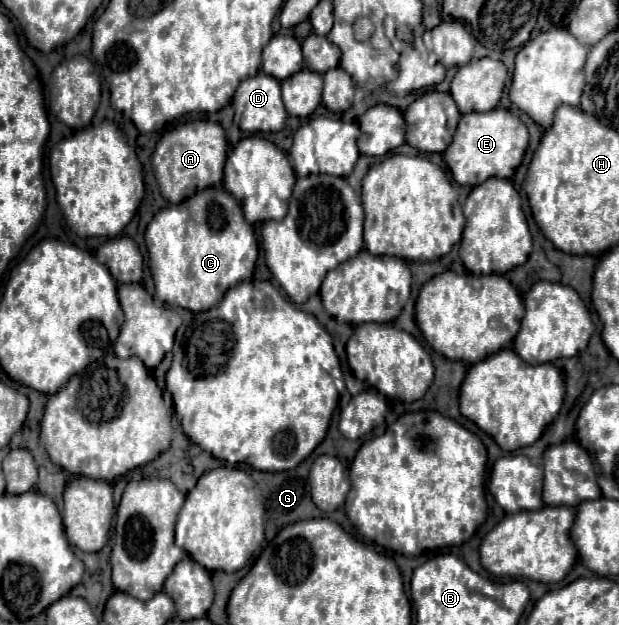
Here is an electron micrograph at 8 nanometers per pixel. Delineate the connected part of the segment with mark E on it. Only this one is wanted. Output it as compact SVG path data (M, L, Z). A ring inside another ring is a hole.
M494 108L490 112L470 112L460 118L456 134L444 152L444 160L458 184L478 186L492 176L512 178L514 170L522 162L526 146L528 128L512 112L504 108Z

